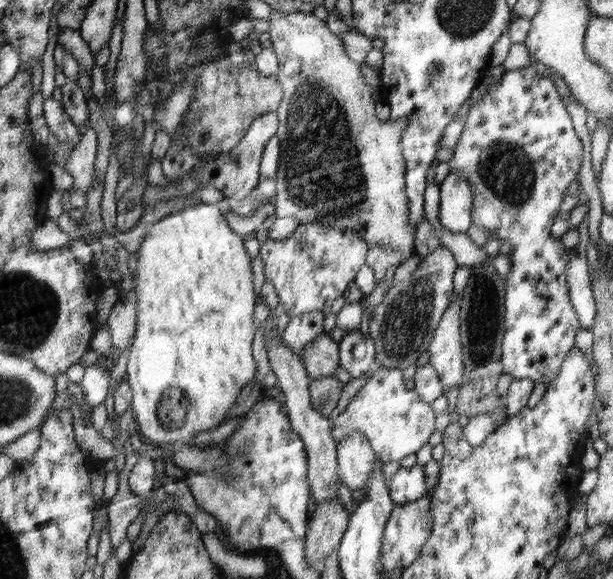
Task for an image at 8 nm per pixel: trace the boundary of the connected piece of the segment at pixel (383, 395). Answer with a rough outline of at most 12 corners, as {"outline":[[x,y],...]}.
{"outline":[[378,367],[331,433],[362,431],[388,463],[435,431],[402,371]]}

